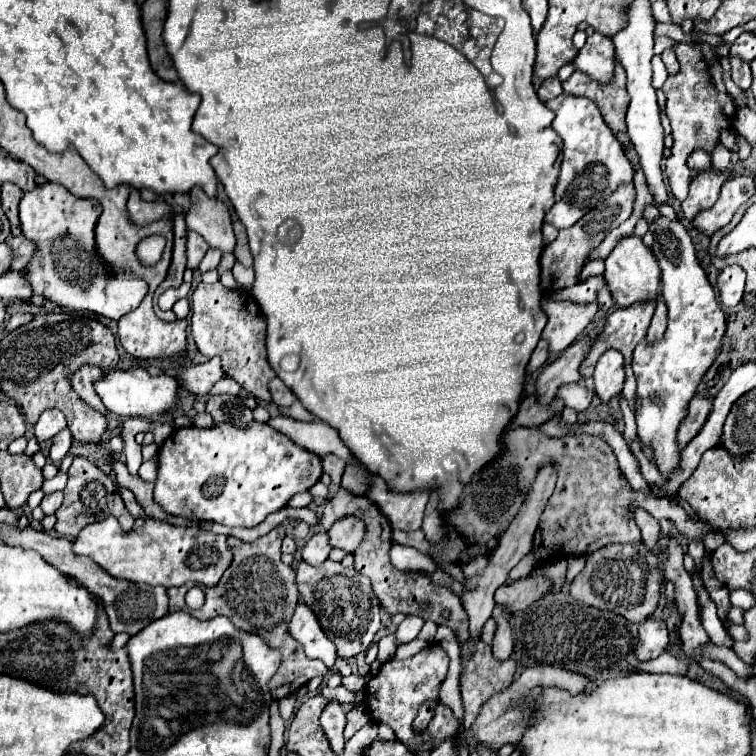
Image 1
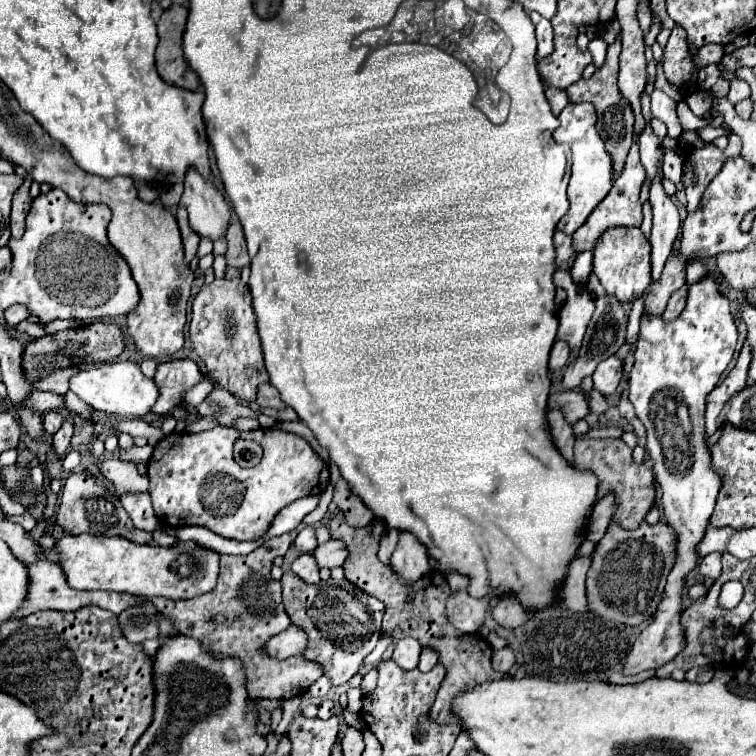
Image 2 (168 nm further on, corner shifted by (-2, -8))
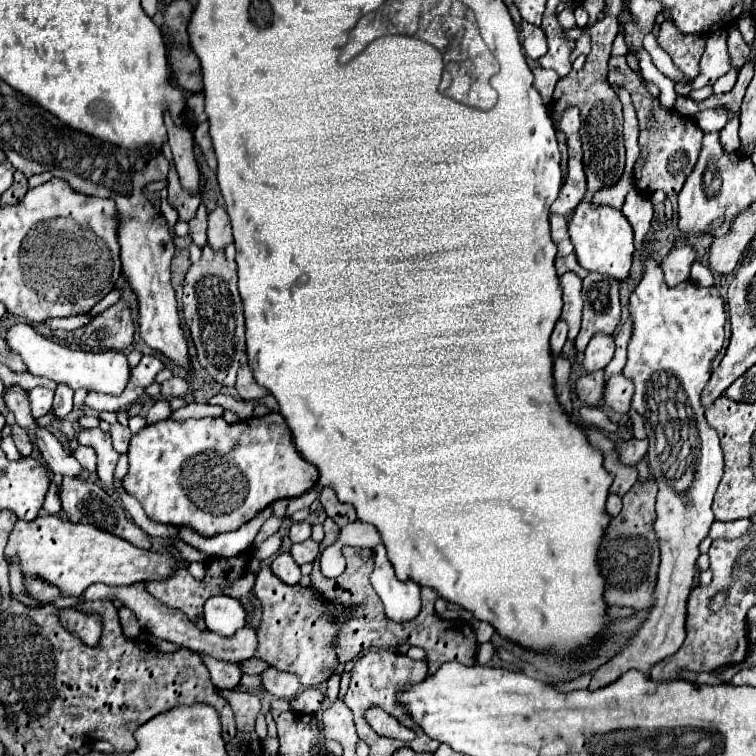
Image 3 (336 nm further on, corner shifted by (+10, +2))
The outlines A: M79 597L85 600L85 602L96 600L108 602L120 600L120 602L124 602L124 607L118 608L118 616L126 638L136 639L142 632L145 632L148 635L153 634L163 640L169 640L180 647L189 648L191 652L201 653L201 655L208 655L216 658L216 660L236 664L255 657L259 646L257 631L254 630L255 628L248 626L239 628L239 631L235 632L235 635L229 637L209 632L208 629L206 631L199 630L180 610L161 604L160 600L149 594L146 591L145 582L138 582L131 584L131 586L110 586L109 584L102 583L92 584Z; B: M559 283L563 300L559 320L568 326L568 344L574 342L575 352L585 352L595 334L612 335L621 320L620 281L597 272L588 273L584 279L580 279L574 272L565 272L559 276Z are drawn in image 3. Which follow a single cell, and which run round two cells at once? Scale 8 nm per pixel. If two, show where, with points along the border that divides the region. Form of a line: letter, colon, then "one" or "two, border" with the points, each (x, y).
A: two, border (124, 607), (135, 616), (139, 627), (143, 631)
B: two, border (583, 279), (580, 289), (582, 314), (579, 330), (574, 341)

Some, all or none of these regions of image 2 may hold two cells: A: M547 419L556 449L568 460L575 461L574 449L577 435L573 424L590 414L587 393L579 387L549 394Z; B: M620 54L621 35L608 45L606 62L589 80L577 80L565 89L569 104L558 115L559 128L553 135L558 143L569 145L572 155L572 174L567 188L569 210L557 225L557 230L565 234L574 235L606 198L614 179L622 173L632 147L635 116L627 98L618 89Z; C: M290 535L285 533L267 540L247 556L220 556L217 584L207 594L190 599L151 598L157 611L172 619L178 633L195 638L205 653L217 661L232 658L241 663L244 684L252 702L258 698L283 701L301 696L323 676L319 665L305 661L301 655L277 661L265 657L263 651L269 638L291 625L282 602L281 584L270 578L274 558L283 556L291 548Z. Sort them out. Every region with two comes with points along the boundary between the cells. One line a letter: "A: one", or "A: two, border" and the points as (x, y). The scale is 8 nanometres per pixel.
A: two, border (549, 409), (557, 406), (564, 414), (564, 417), (572, 424)
B: two, border (569, 103), (587, 101), (595, 110), (595, 127), (611, 158), (613, 179)
C: one

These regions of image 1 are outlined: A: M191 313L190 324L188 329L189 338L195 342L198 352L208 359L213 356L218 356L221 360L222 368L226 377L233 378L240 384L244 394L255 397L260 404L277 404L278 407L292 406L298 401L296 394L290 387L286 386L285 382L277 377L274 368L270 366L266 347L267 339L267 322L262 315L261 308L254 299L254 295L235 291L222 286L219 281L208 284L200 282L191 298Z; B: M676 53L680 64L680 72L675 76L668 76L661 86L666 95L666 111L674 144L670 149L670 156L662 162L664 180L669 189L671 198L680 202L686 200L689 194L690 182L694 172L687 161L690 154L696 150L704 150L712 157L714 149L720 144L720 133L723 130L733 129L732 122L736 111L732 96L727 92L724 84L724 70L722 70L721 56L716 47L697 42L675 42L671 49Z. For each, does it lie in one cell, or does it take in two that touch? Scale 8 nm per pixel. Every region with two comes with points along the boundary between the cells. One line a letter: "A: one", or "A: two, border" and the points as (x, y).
A: two, border (276, 377), (268, 384), (273, 402)
B: one

